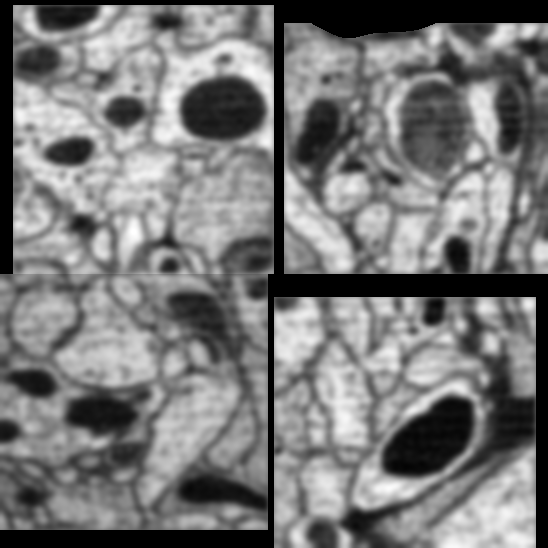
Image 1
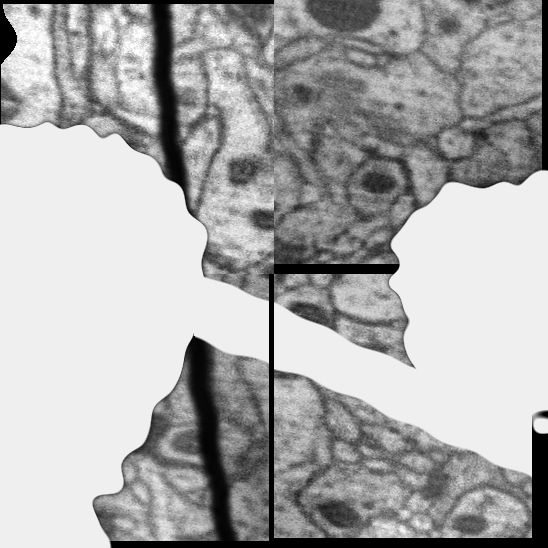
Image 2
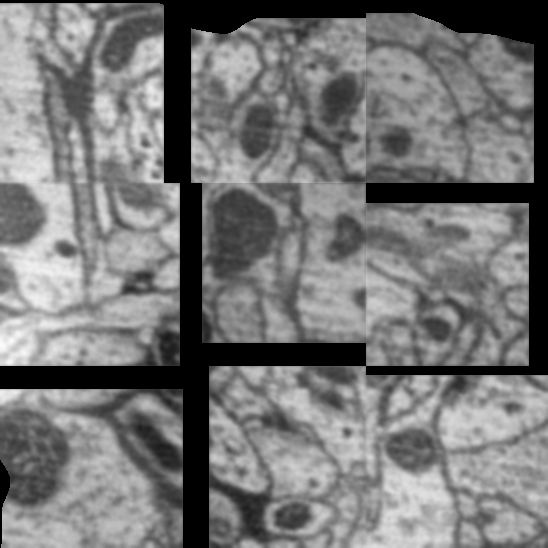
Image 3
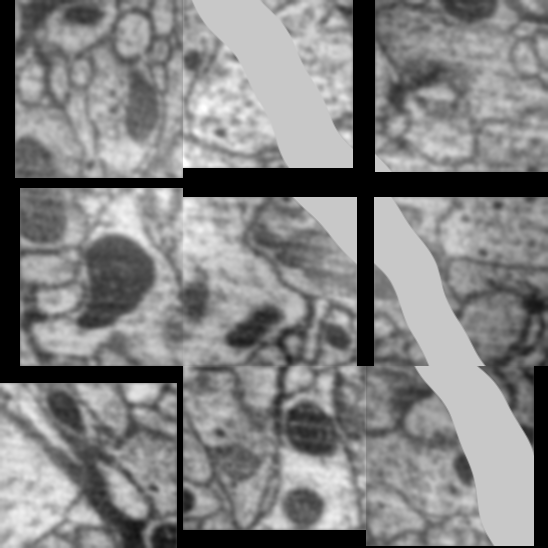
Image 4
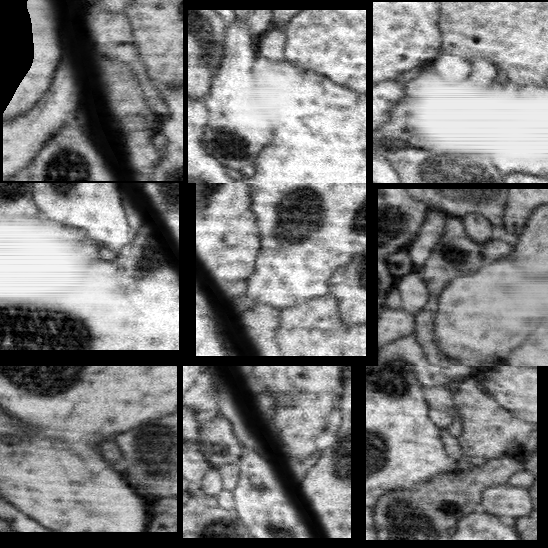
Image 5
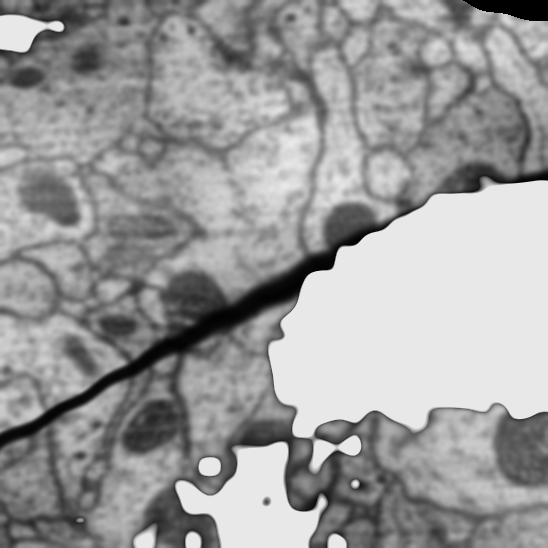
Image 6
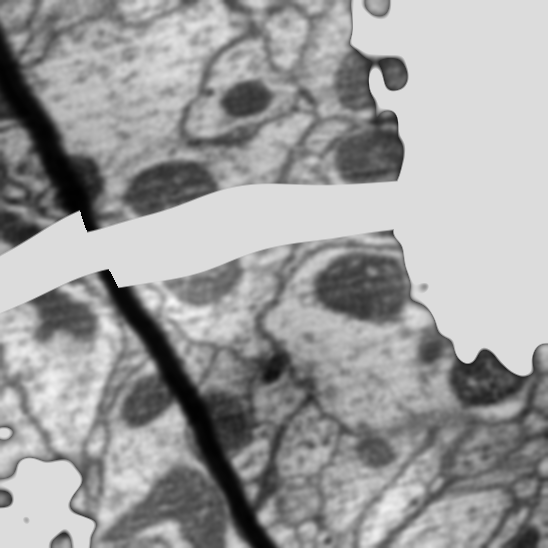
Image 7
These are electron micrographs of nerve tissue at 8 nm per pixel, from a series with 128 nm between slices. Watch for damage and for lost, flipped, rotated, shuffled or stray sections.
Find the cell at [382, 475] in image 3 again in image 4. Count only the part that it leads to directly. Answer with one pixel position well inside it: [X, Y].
[319, 502]

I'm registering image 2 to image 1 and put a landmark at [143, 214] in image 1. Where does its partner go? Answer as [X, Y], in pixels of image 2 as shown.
[411, 122]

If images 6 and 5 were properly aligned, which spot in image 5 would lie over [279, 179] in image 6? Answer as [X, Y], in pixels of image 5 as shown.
[299, 102]

